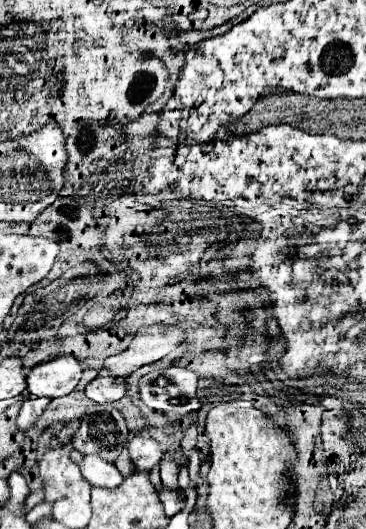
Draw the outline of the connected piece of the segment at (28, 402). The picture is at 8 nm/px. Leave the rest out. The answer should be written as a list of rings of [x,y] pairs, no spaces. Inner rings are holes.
[[[28,397],[28,399],[24,399],[22,401],[22,409],[20,409],[20,415],[18,415],[18,427],[22,429],[22,431],[26,431],[40,415],[42,415],[42,411],[46,409],[46,405],[50,403],[52,399],[32,399],[32,397]]]

